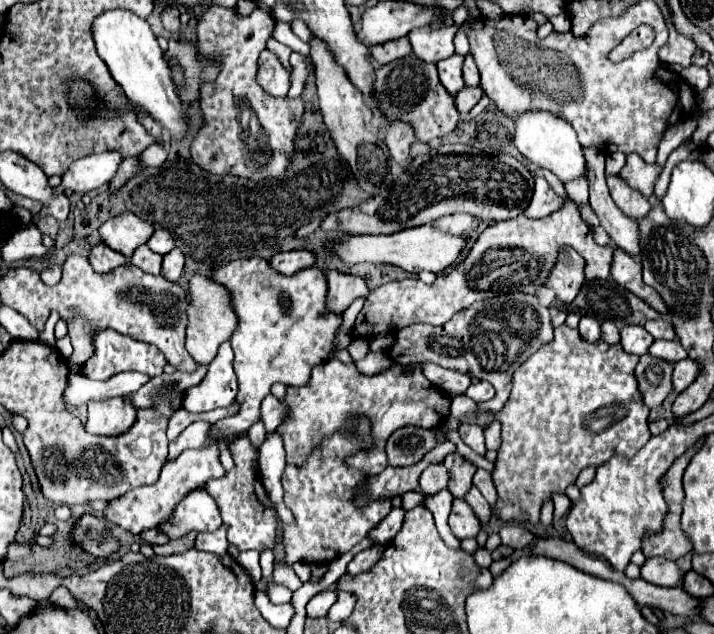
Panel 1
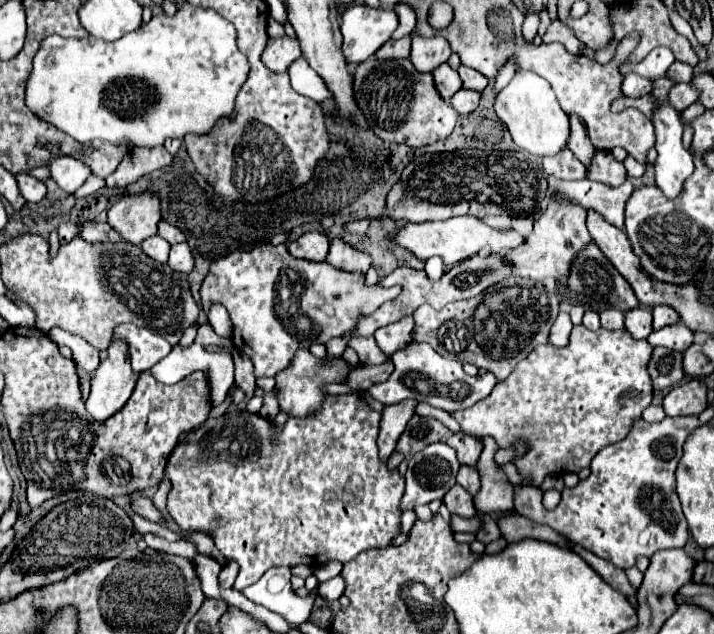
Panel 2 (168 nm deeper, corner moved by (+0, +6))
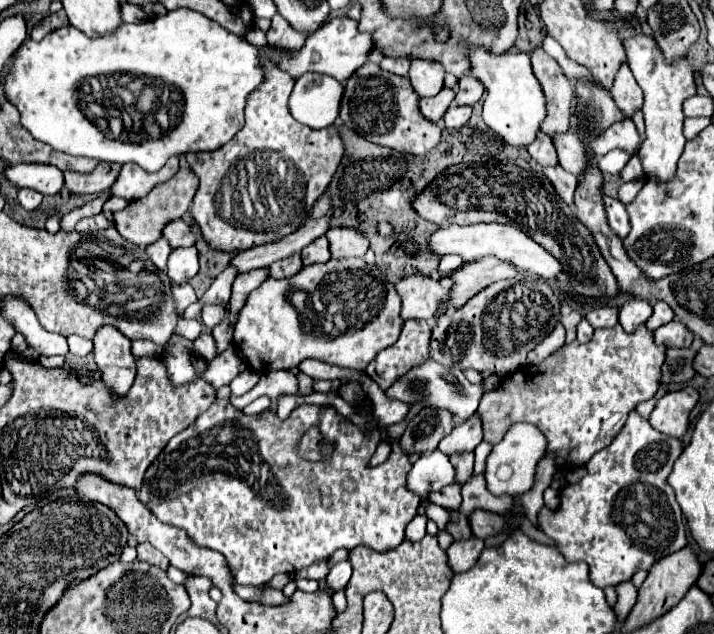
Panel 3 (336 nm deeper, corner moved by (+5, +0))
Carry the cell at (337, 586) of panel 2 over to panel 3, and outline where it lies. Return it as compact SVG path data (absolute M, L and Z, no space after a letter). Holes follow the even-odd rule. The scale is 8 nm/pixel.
M344 560L344 562L336 564L336 566L330 570L330 574L326 576L326 588L328 588L330 592L344 590L346 584L348 584L348 580L350 580L350 576L352 576L352 568L350 568L348 562Z

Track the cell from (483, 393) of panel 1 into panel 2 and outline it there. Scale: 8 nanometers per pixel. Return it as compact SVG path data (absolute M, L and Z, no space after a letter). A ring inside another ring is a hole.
M413 342L411 346L407 346L407 348L399 350L399 352L395 352L395 358L391 358L391 362L393 362L393 366L395 366L395 370L391 372L391 376L389 376L385 382L373 384L373 386L367 390L367 394L369 394L373 400L381 402L383 406L399 404L399 402L403 402L403 400L411 398L411 400L417 400L417 402L427 402L427 404L431 404L431 406L435 406L435 408L441 408L441 410L447 410L447 412L455 412L455 410L469 408L469 406L473 406L475 402L483 400L485 396L491 394L493 386L497 384L497 378L495 378L491 372L487 372L487 374L483 374L483 376L477 376L477 378L467 376L467 374L463 372L463 368L459 366L457 360L447 360L447 358L443 358L441 354L437 354L437 352L435 352L429 344L425 344L425 342ZM455 382L465 382L465 384L469 384L469 394L467 394L465 398L459 398L459 396L455 394L455 388L453 388Z

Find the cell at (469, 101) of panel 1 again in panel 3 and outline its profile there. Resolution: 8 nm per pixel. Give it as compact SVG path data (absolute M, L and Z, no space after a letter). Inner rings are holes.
M452 104L446 110L442 120L444 120L446 128L460 128L460 126L464 126L470 120L470 114L472 114L470 106L456 106L456 104Z

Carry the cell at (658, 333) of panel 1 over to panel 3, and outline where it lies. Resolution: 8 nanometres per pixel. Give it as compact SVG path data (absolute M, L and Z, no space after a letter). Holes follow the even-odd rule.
M656 302L656 304L654 304L654 312L652 312L652 316L648 318L648 322L646 322L646 328L648 328L650 332L654 332L654 330L660 328L662 324L672 322L672 318L674 318L672 308L670 308L666 302Z

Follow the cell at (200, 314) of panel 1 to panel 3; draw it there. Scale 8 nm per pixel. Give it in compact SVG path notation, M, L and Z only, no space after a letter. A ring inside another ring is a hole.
M202 332L202 334L194 340L194 352L196 352L200 358L204 358L204 360L212 360L214 356L218 356L218 350L216 350L216 344L214 344L212 334Z

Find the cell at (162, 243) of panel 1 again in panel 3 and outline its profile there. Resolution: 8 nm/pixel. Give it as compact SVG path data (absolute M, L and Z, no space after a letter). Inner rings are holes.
M174 220L170 224L164 226L162 236L168 240L168 244L172 248L180 248L180 246L192 246L194 244L194 232L190 228L190 222L186 220Z

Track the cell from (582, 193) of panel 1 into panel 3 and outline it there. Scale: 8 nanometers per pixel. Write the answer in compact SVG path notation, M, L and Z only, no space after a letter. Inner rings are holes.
M540 132L538 138L536 138L536 142L530 144L526 150L532 154L532 158L534 158L542 168L544 168L544 166L558 166L556 148L554 148L552 140L550 140L544 132Z

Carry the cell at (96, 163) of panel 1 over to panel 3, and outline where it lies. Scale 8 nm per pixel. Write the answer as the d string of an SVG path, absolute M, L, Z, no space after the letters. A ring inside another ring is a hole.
M16 164L8 166L4 176L18 188L32 188L40 194L54 196L64 186L64 172L50 164Z

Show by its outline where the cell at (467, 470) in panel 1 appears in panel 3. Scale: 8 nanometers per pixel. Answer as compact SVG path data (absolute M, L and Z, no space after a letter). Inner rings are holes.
M472 416L464 424L456 426L454 432L450 432L450 436L446 436L442 444L438 444L438 450L442 450L448 456L458 452L474 452L474 448L480 442L482 442L482 424L478 416Z

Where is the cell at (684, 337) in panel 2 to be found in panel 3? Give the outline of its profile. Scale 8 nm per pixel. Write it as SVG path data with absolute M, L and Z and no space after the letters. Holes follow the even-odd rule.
M672 320L670 324L664 324L654 332L654 342L666 348L690 348L692 338L694 336L690 334L690 330L676 320Z

